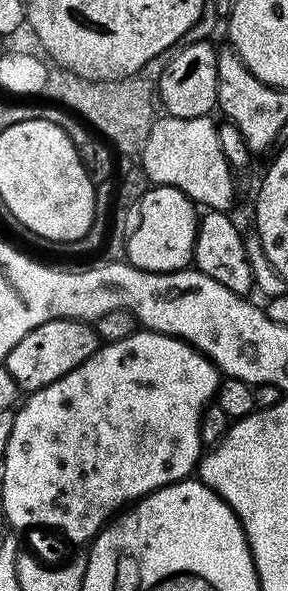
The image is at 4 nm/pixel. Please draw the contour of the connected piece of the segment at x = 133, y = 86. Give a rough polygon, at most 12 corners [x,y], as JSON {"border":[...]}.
{"border":[[55,66],[42,95],[138,157],[157,119],[143,78]]}

